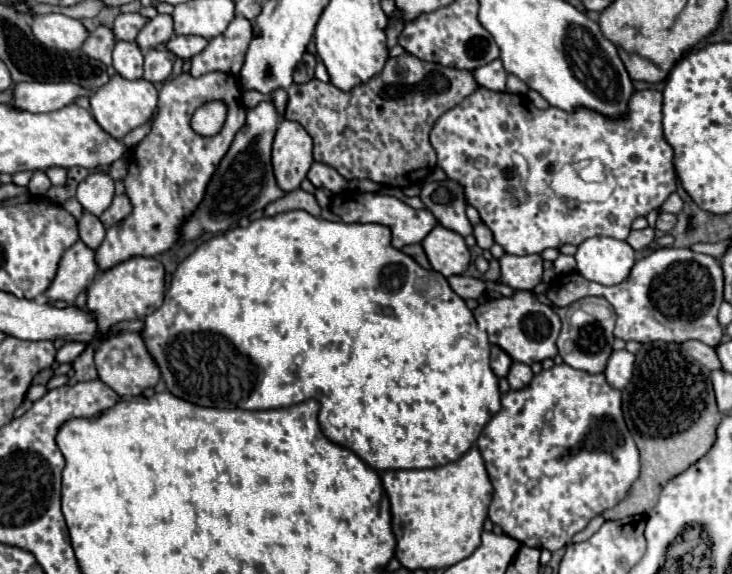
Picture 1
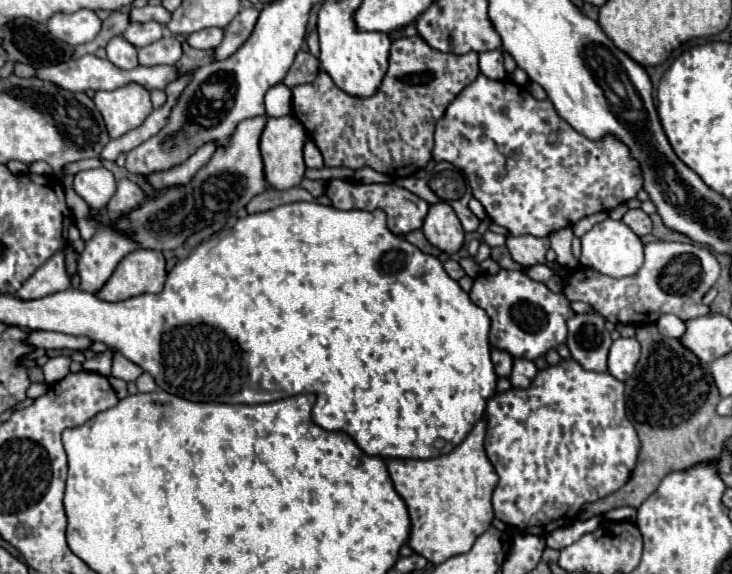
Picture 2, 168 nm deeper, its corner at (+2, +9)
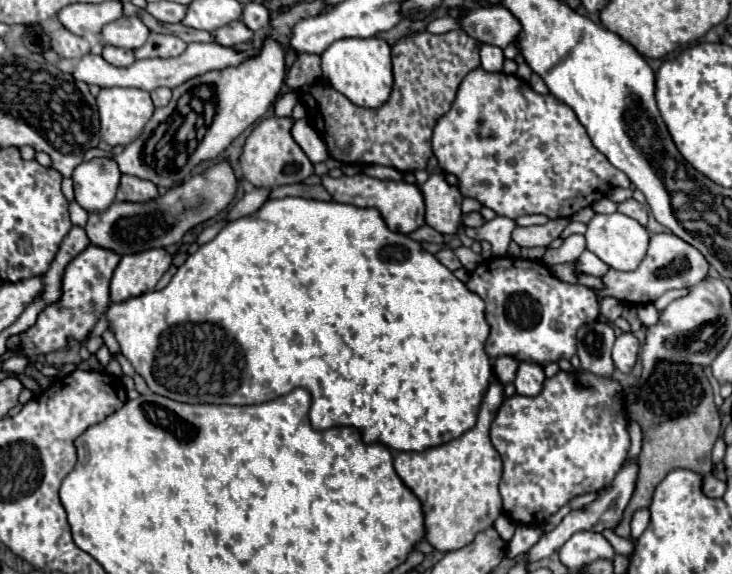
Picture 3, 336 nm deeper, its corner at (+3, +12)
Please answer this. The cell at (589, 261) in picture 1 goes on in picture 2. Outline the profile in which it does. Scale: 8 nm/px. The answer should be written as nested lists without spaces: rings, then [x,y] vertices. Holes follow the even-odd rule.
[[[605,219],[603,223],[597,223],[581,237],[581,249],[583,251],[579,263],[609,277],[635,275],[635,271],[639,271],[639,267],[643,265],[643,243],[623,221]]]

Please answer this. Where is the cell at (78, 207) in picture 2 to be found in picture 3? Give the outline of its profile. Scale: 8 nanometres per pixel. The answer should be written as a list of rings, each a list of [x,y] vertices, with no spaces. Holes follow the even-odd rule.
[[[224,160],[220,164],[212,164],[202,174],[196,174],[190,180],[170,188],[164,196],[158,196],[156,200],[142,202],[142,204],[114,202],[102,214],[90,212],[86,234],[90,238],[90,244],[112,250],[120,256],[144,252],[150,248],[164,248],[180,242],[190,228],[224,212],[232,202],[232,198],[236,196],[236,186],[238,186],[236,174],[230,168],[230,164]],[[204,200],[208,200],[206,208],[204,208]]]

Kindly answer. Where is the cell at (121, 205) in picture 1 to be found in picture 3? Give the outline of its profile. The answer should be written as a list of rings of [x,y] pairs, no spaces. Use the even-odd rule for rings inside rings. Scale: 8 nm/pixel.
[[[124,174],[120,180],[120,188],[118,188],[118,202],[148,202],[154,200],[158,196],[158,188],[142,178]]]

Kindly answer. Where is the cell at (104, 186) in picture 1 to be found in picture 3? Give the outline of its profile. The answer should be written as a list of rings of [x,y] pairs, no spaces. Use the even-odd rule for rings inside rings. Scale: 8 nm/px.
[[[108,156],[78,164],[72,174],[76,202],[88,212],[104,212],[116,198],[120,176],[118,164]]]

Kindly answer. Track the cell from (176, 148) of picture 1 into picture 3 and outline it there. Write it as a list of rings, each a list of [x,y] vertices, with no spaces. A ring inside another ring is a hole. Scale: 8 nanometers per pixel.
[[[88,246],[84,252],[80,252],[64,270],[62,276],[62,296],[54,302],[48,304],[36,318],[36,324],[20,334],[14,334],[8,338],[6,346],[8,350],[24,356],[32,354],[48,354],[48,352],[64,352],[68,350],[70,338],[76,342],[86,342],[94,324],[98,318],[106,312],[110,306],[110,278],[114,268],[118,266],[120,256],[116,252],[110,252],[106,248],[98,246]]]

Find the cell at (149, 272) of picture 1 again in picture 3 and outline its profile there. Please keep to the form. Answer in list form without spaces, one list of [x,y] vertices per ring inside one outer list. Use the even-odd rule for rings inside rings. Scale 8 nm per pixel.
[[[152,248],[124,256],[112,276],[110,300],[122,302],[154,290],[156,282],[164,276],[170,264],[172,256],[164,248]]]

